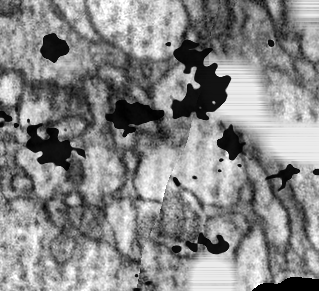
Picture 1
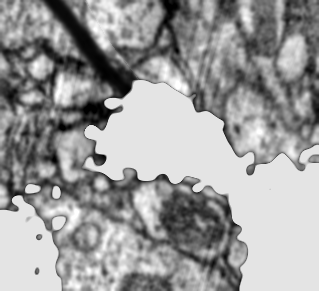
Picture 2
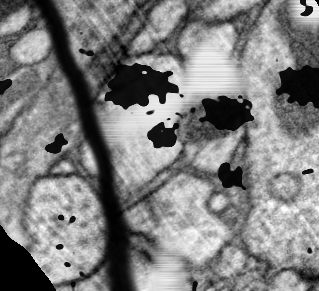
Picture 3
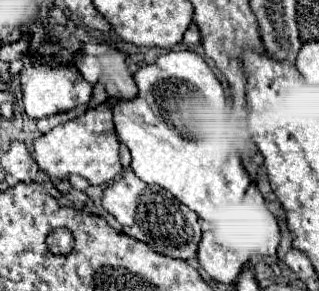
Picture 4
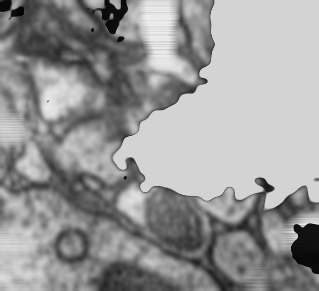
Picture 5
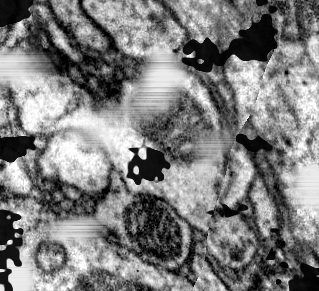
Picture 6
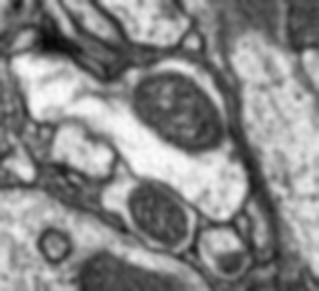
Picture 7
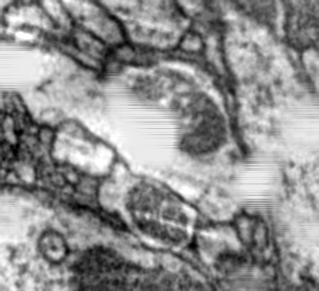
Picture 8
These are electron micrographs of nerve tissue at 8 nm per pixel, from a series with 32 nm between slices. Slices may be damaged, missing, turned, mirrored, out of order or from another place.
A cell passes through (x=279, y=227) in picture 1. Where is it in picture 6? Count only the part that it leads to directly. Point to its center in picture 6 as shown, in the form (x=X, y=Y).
(x=266, y=212)

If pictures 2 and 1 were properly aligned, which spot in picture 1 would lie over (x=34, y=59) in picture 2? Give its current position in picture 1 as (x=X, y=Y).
(x=3, y=78)

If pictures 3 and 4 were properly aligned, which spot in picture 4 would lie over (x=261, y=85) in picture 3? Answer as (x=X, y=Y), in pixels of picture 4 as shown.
(x=160, y=274)

